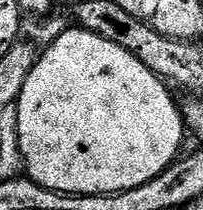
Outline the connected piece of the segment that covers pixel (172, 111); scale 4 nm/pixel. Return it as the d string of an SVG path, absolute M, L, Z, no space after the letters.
M72 28L64 32L60 38L52 37L49 45L35 59L33 72L29 72L29 80L25 80L25 88L21 92L19 101L19 138L20 152L23 157L23 167L26 177L31 178L37 184L45 188L53 188L57 192L66 194L108 194L109 192L125 192L129 188L141 188L141 184L149 184L165 168L169 168L176 158L180 157L183 146L183 134L185 127L183 125L183 115L181 113L180 103L171 99L172 91L168 83L157 77L137 56L125 52L125 48L117 48L109 40L97 36L88 30Z

